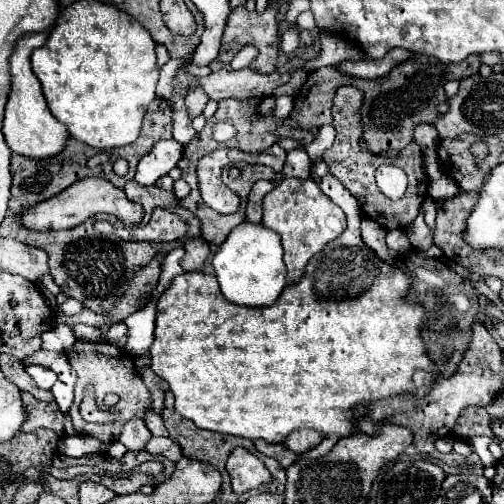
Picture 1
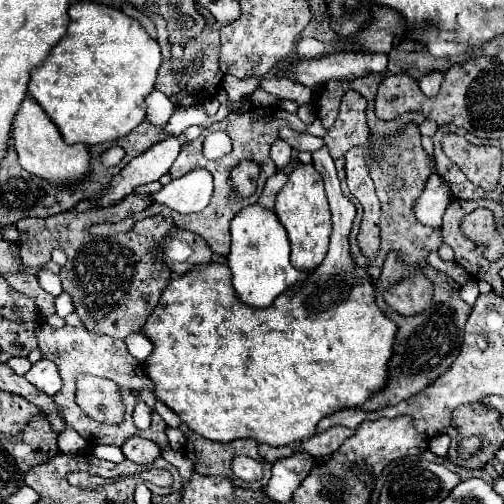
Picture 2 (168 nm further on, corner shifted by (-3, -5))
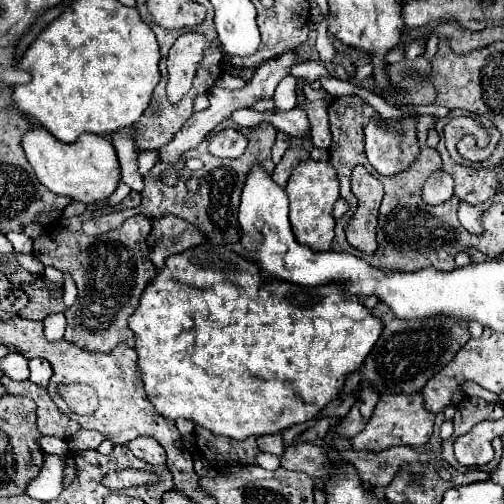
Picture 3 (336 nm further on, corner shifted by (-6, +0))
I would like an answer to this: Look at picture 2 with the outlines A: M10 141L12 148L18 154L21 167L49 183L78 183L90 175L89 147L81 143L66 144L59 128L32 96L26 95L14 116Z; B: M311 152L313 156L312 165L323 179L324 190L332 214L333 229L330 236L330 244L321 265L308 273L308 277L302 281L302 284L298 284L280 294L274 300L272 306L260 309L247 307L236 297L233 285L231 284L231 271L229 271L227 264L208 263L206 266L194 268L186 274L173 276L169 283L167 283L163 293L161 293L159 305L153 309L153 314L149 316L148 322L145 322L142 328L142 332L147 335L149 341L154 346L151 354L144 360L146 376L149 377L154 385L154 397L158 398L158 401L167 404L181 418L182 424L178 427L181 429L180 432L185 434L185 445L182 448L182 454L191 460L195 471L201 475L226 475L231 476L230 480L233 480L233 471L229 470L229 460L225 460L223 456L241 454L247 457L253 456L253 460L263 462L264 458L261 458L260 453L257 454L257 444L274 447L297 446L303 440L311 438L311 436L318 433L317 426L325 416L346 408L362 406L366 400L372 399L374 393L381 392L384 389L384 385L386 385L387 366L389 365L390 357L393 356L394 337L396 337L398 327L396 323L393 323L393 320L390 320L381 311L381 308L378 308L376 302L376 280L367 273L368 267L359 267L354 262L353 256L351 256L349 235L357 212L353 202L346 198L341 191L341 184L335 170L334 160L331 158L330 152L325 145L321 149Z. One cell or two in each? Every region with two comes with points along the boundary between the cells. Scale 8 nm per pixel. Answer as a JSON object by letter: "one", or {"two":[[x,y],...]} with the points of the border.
{"A":"one","B":{"two":[[182,423],[208,439],[229,442],[237,438],[248,437],[257,443]]}}

